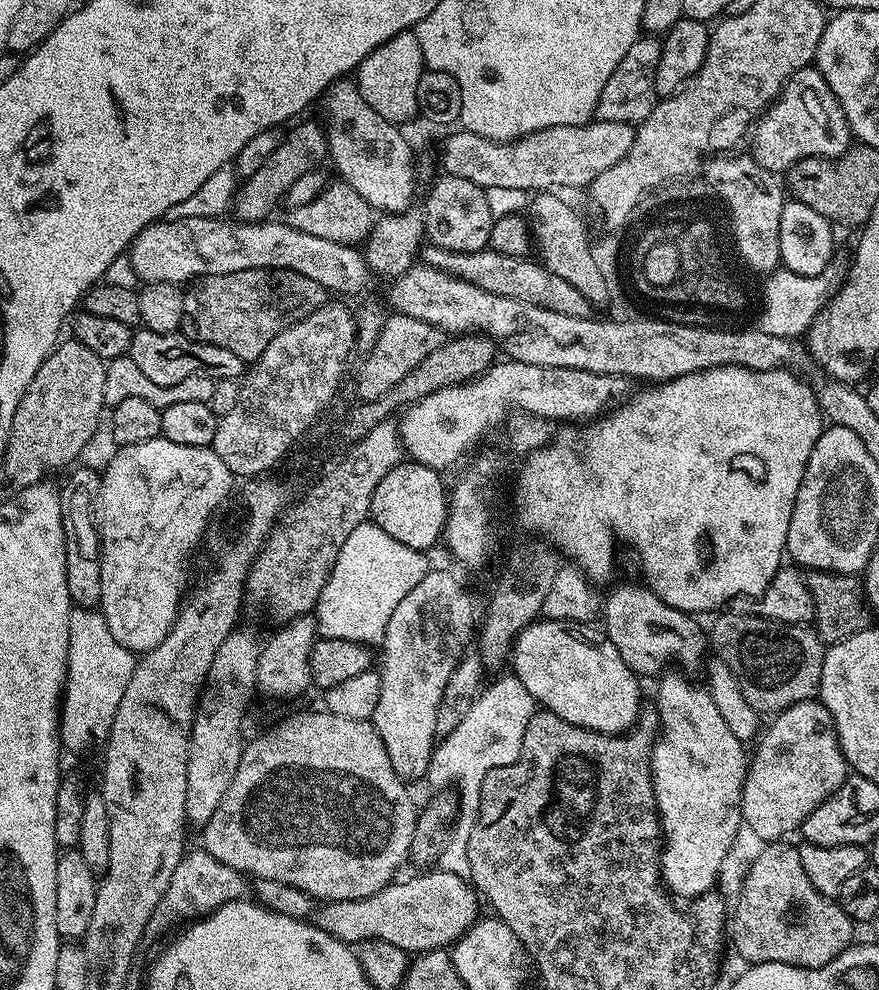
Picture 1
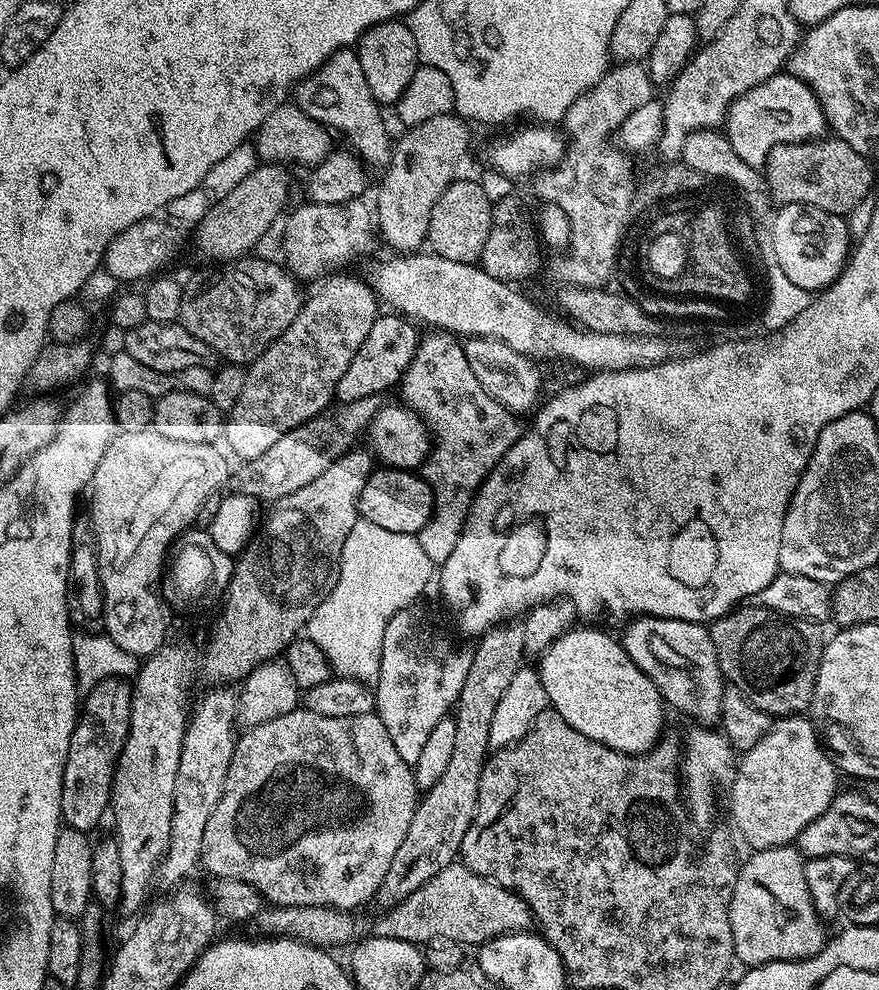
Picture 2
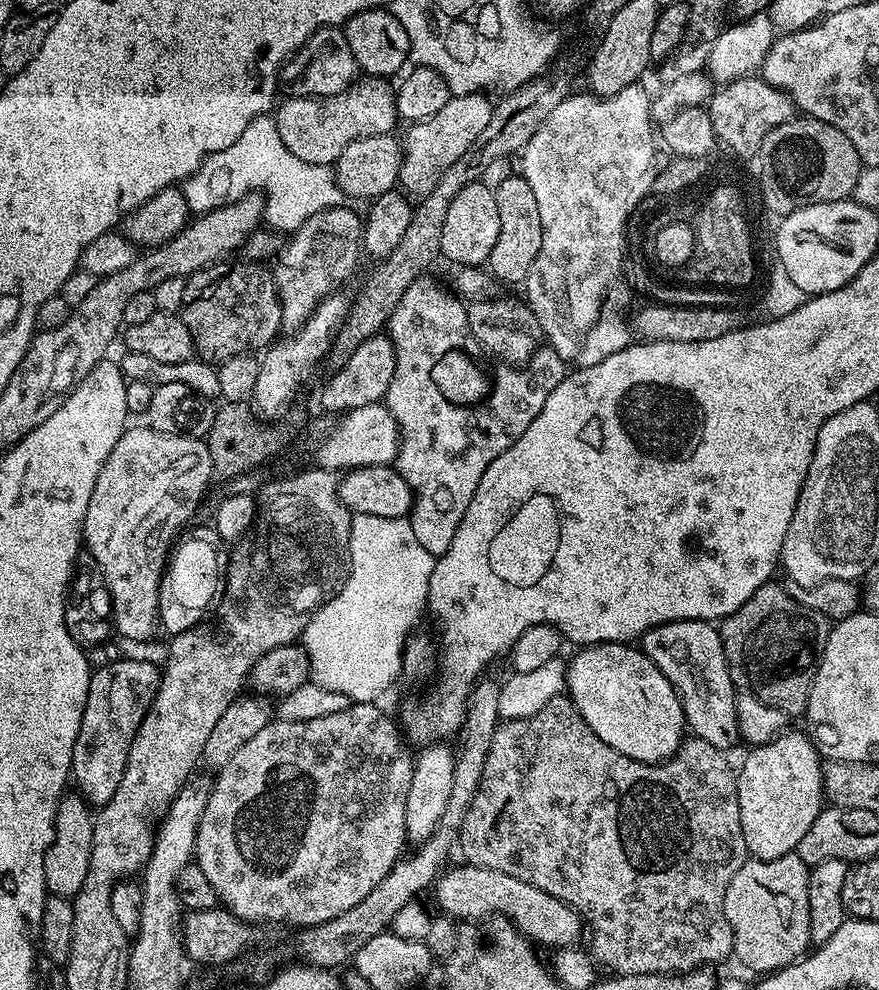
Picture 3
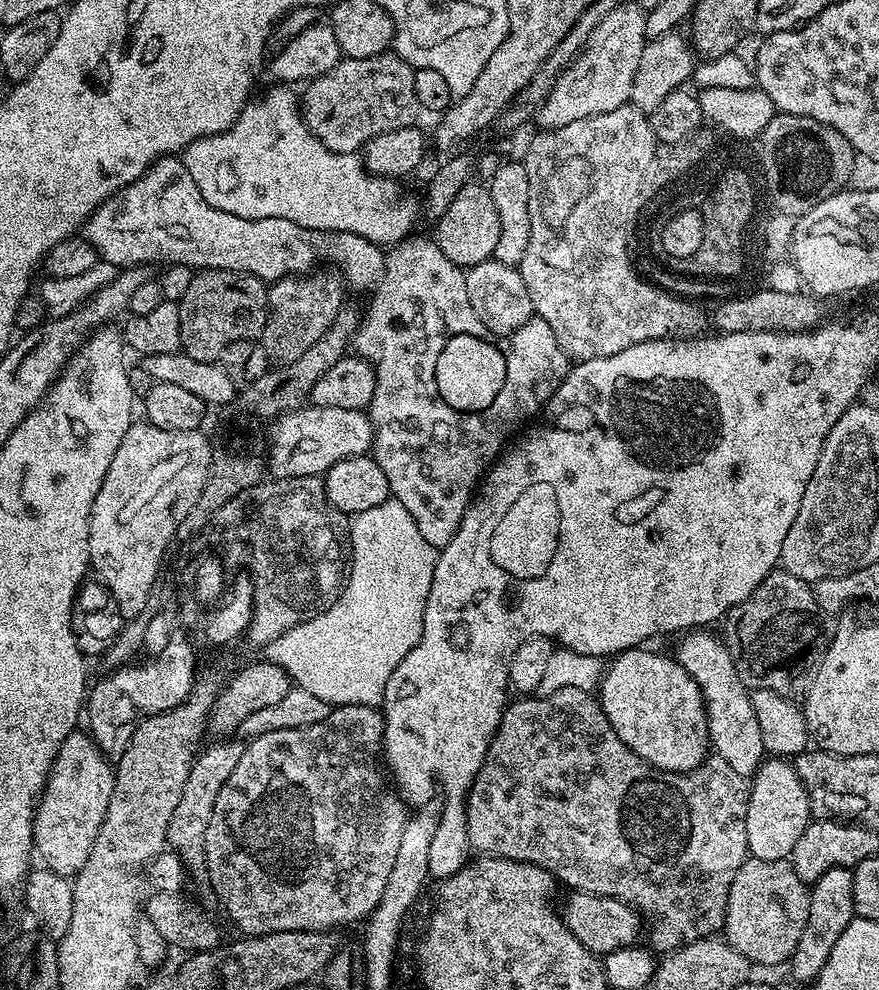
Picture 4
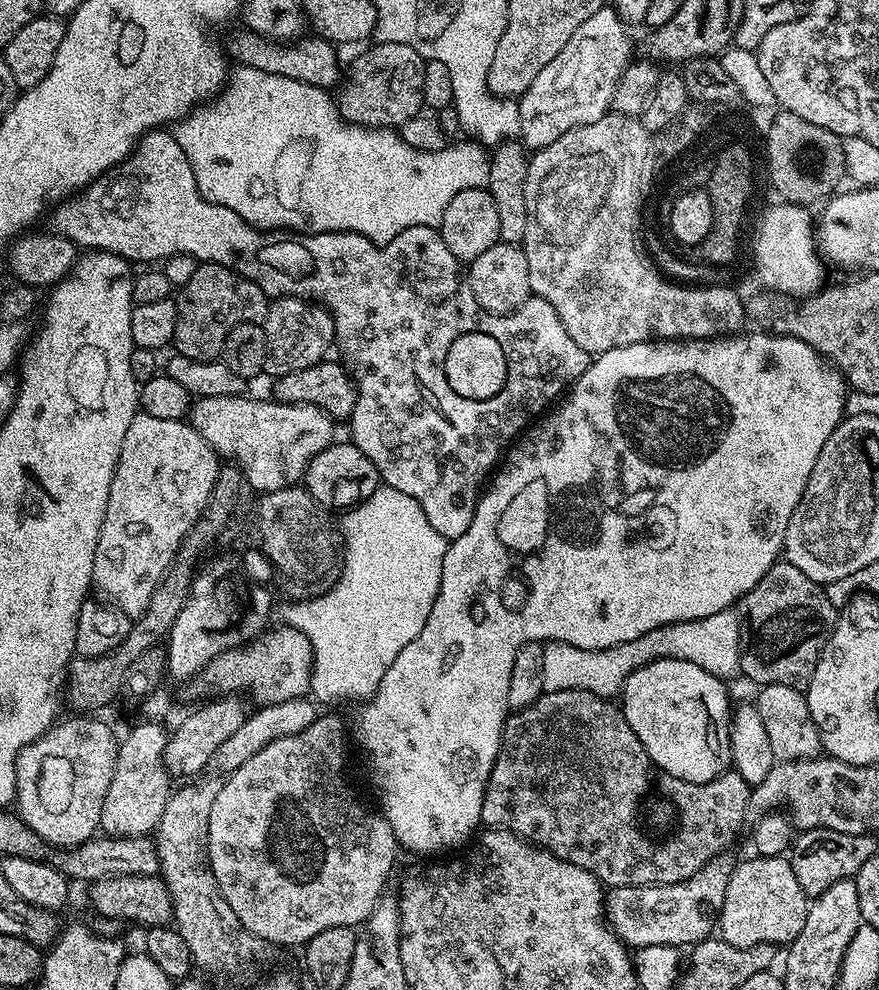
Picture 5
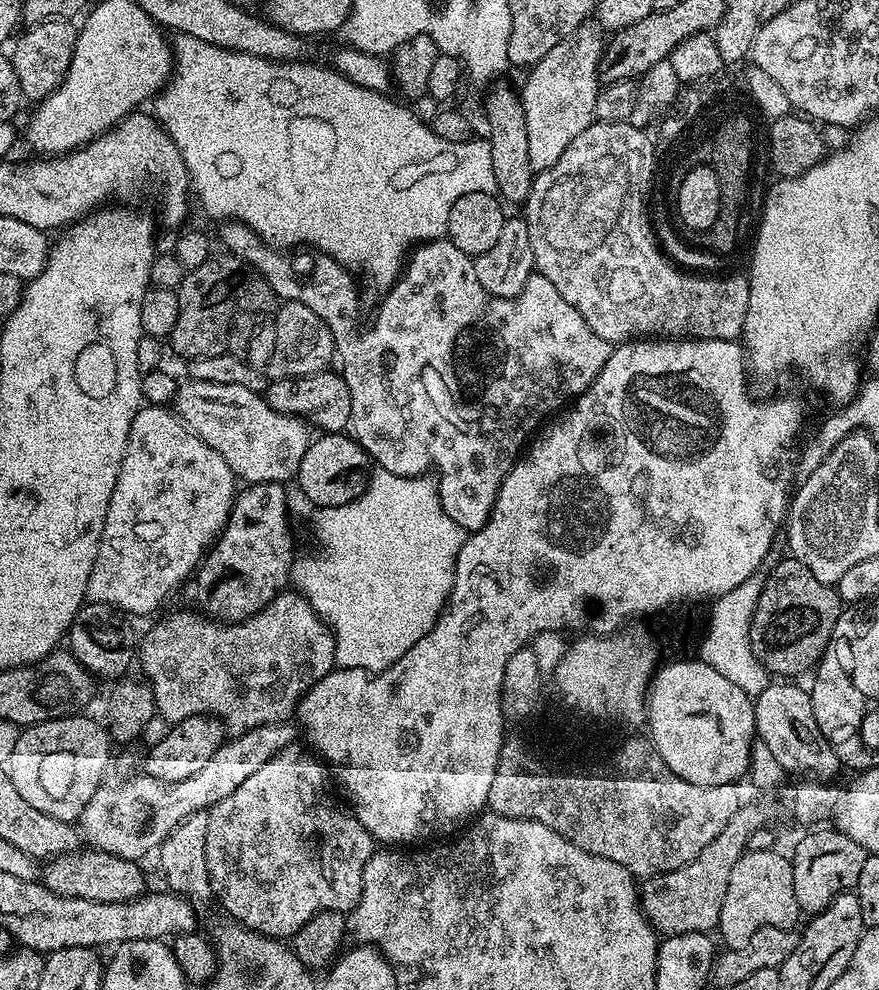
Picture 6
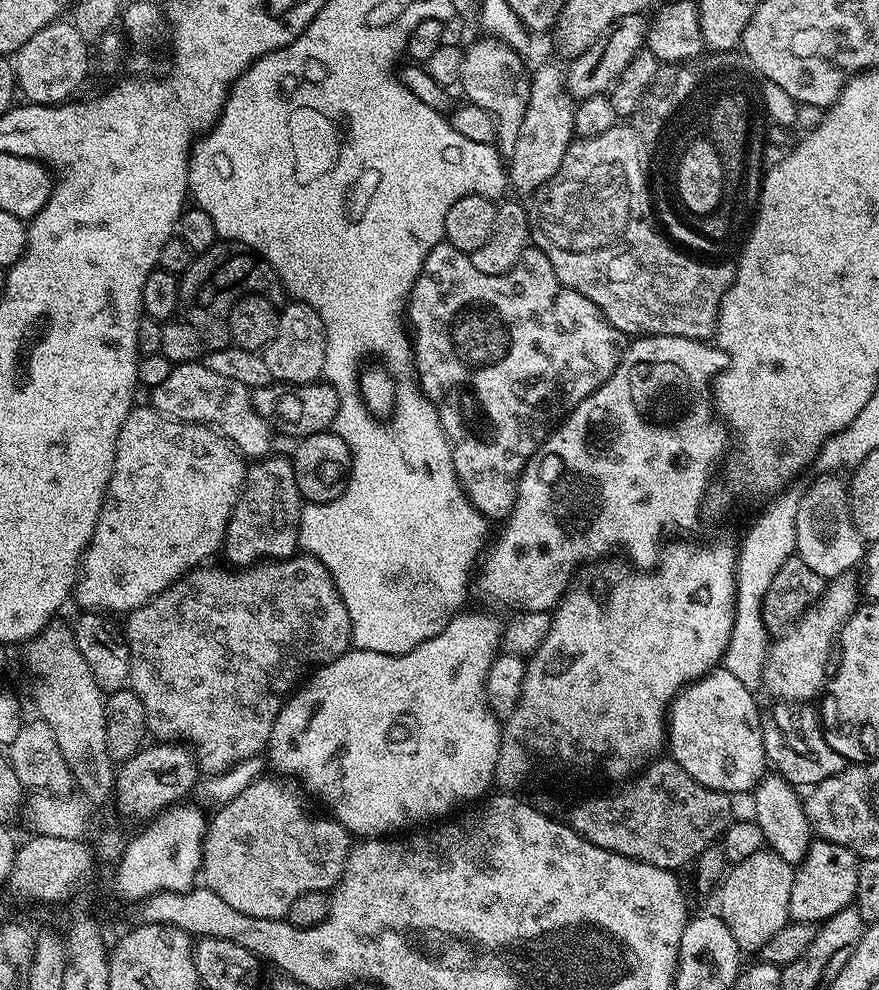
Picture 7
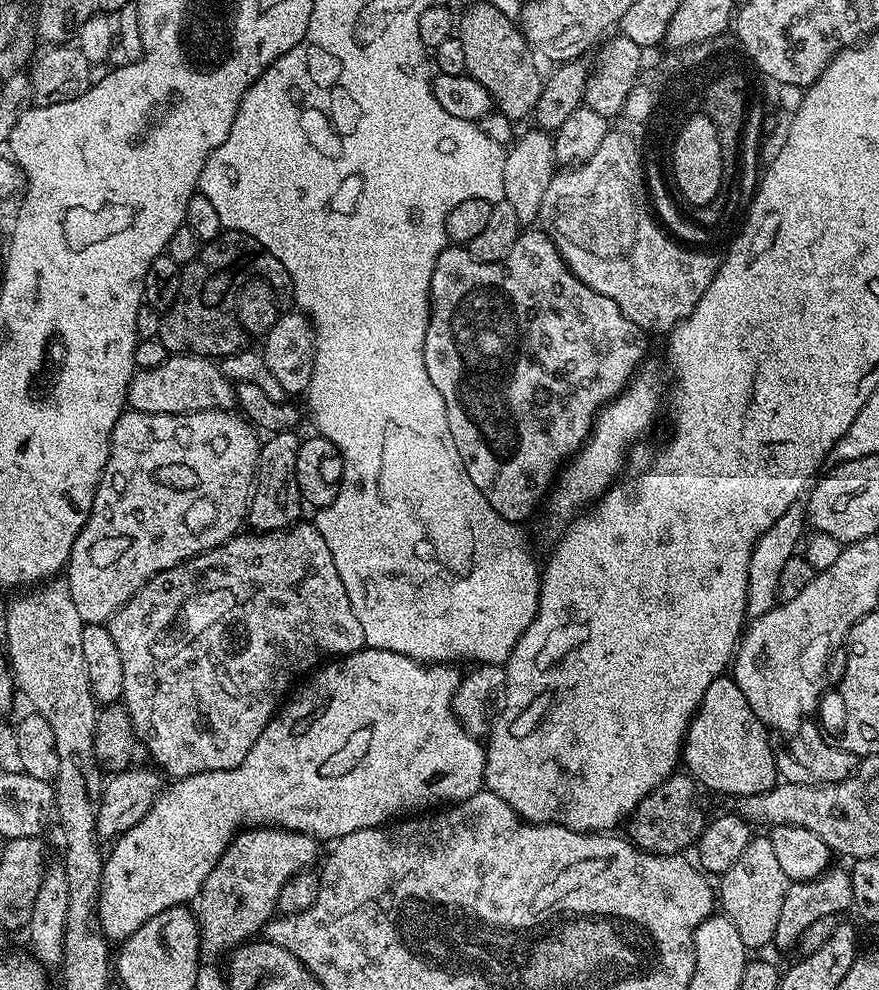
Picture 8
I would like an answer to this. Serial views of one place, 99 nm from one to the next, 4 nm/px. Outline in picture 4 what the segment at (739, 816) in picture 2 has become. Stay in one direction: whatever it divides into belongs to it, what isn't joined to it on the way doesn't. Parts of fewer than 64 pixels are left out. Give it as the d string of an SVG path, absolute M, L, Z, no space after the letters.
M768 758L751 777L746 810L746 842L753 860L788 860L802 830L813 819L810 798L795 767L784 758Z

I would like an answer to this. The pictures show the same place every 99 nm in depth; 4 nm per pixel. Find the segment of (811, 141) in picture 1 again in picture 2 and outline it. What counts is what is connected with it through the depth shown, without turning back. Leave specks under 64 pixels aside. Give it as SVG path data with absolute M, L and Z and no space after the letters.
M781 70L738 97L728 108L722 128L738 158L742 158L746 166L763 169L774 146L821 139L828 128L828 120L812 87L791 71Z

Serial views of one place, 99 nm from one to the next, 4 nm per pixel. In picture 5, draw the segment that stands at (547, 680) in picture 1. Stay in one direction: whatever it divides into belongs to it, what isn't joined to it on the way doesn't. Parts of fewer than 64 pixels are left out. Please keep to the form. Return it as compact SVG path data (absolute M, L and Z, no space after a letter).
M651 660L626 678L622 689L622 711L646 754L662 771L686 782L705 784L723 774L732 764L730 730L734 708L731 703L728 705L728 692L724 688L727 688L725 681L702 670L702 666L694 666L694 662Z

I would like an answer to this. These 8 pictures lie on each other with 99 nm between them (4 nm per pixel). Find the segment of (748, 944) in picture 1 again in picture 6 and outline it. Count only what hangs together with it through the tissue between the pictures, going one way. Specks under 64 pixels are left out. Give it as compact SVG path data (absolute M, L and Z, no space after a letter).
M780 850L771 852L745 852L734 862L734 870L730 870L730 883L726 885L726 902L722 902L722 914L718 925L719 939L724 939L725 949L744 948L750 938L763 927L776 926L792 928L799 925L802 913L798 906L798 898L794 898L794 874L792 873L792 862L787 855L784 856Z

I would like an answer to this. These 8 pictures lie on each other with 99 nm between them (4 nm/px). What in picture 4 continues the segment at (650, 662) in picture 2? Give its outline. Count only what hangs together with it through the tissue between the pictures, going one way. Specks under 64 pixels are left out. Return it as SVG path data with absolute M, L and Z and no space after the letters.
M688 630L679 637L674 658L698 682L698 690L704 699L704 709L708 715L708 743L717 756L726 758L738 774L746 778L755 776L766 759L762 746L762 730L754 715L752 692L738 678L734 658L723 639L711 636L708 630Z

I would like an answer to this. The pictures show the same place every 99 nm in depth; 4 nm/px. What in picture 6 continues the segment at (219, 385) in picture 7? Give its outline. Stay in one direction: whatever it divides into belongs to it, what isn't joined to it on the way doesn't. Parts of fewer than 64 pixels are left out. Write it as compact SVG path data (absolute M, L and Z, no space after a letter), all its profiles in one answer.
M185 381L176 390L175 415L206 446L226 458L226 466L236 477L248 484L284 484L295 477L310 443L309 425L297 416L278 414L261 393L246 390L246 386Z

